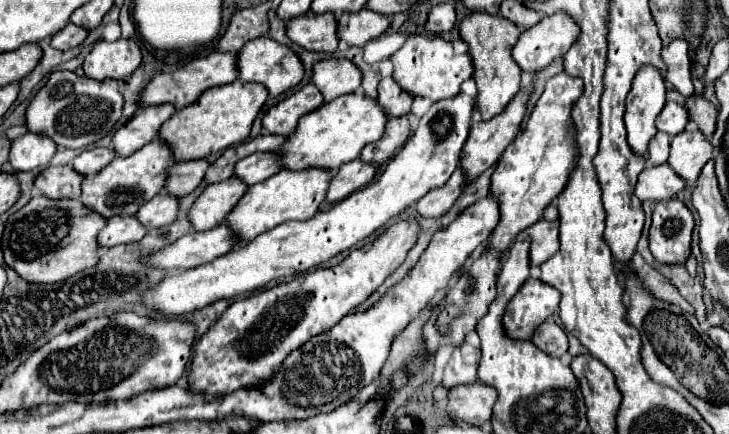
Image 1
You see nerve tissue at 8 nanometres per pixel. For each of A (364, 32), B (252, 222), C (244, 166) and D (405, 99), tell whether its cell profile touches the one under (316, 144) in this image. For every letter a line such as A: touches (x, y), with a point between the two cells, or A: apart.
A: apart
B: touches (307, 168)
C: touches (278, 160)
D: touches (382, 108)

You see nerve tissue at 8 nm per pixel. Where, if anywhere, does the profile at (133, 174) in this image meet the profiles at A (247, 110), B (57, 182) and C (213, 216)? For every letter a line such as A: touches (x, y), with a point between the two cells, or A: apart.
A: touches (168, 147)
B: touches (81, 187)
C: apart

